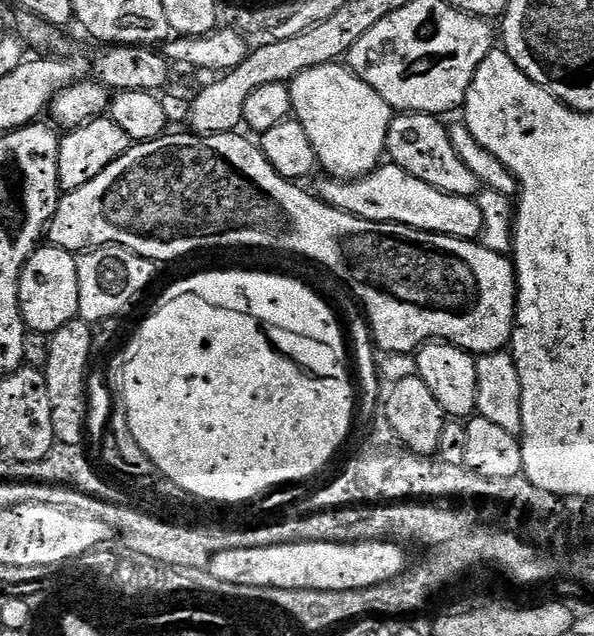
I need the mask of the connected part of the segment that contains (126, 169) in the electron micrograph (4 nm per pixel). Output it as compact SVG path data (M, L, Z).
M237 131L221 132L215 136L199 136L197 134L185 134L186 136L173 136L167 134L158 140L149 140L143 144L134 144L108 170L100 170L92 182L80 186L76 190L65 193L59 199L56 214L48 225L48 240L53 247L63 248L65 252L81 254L95 248L126 248L145 260L161 262L161 260L178 260L181 256L190 256L193 252L202 252L205 248L271 248L274 252L295 252L322 268L327 268L338 280L343 280L350 287L350 292L366 307L366 316L370 335L374 337L374 343L379 349L386 352L398 352L394 354L414 354L423 344L434 341L454 344L458 348L473 354L475 357L492 355L494 352L503 351L514 338L514 313L518 307L518 277L514 274L514 261L509 255L501 252L493 252L481 242L473 240L461 240L455 236L445 236L435 232L425 232L409 228L403 224L385 224L384 222L372 222L364 218L356 218L344 210L336 210L330 204L325 204L317 195L309 196L302 189L301 183L285 180L264 158L261 147L244 137L238 136Z

